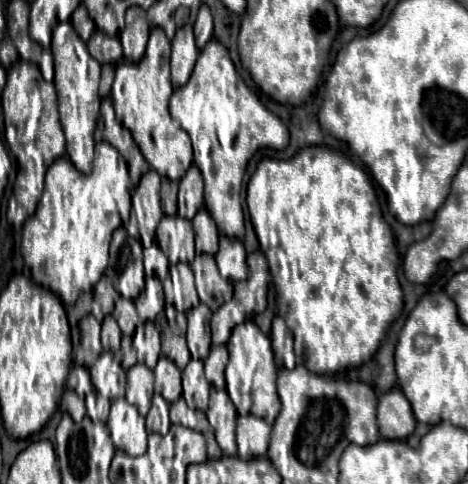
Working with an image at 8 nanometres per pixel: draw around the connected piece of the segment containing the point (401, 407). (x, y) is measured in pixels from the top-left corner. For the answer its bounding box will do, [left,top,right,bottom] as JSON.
[378,387,416,441]

